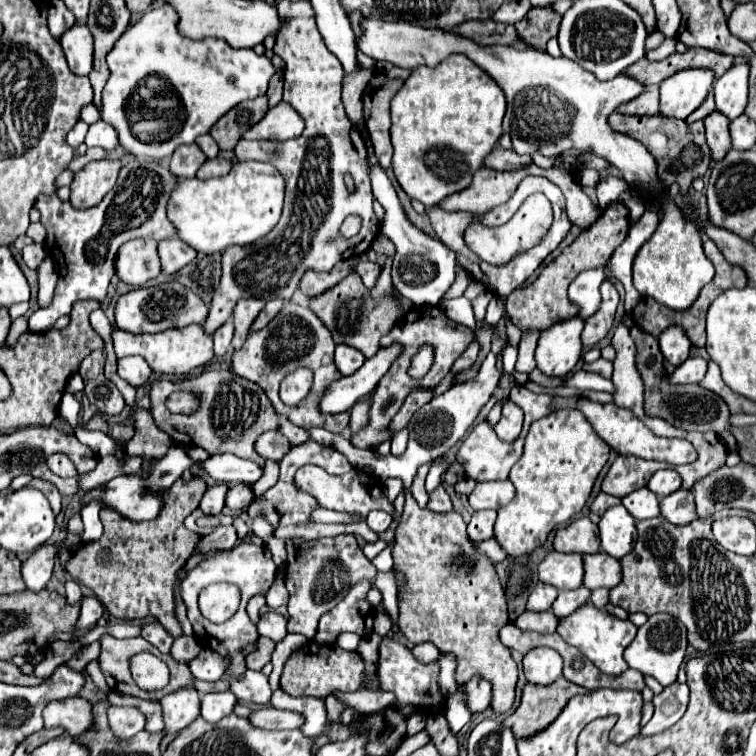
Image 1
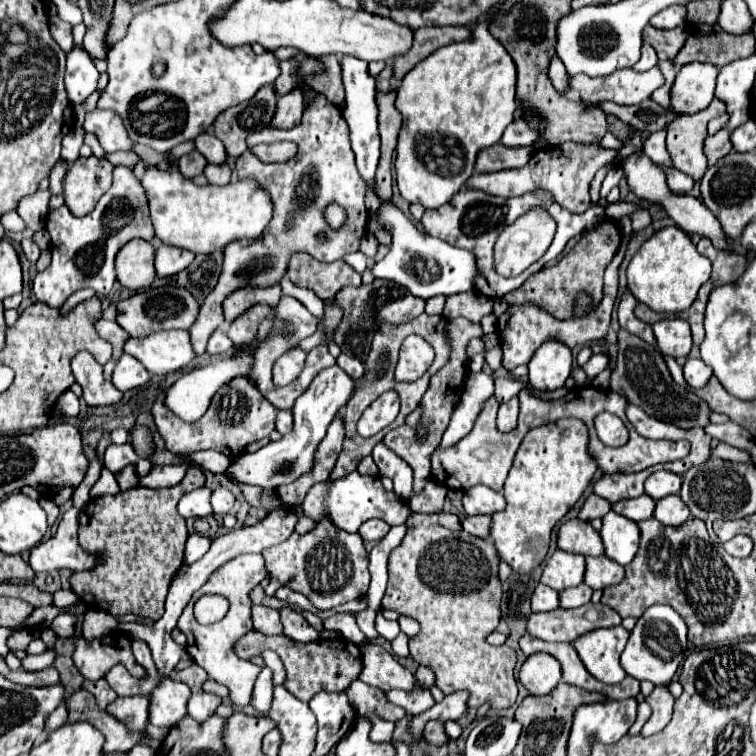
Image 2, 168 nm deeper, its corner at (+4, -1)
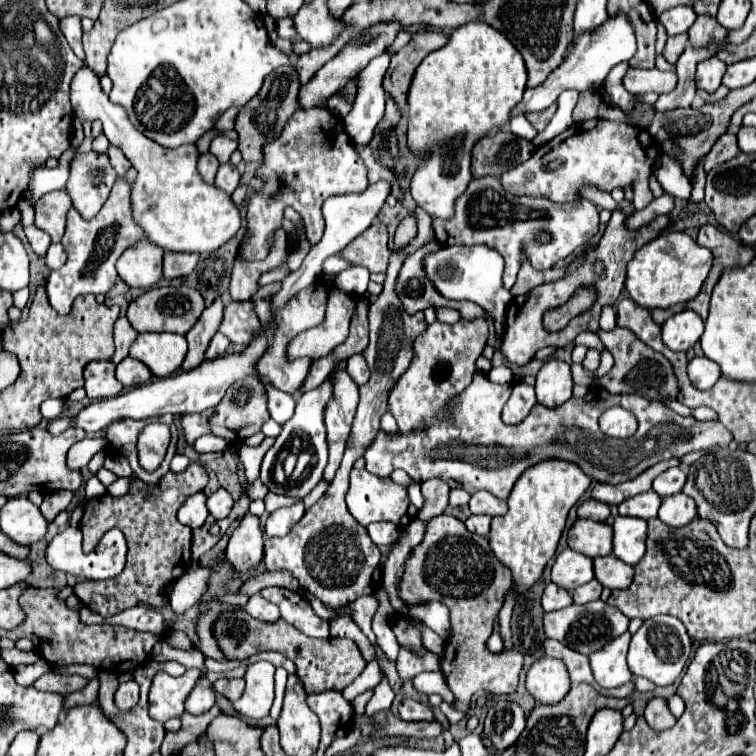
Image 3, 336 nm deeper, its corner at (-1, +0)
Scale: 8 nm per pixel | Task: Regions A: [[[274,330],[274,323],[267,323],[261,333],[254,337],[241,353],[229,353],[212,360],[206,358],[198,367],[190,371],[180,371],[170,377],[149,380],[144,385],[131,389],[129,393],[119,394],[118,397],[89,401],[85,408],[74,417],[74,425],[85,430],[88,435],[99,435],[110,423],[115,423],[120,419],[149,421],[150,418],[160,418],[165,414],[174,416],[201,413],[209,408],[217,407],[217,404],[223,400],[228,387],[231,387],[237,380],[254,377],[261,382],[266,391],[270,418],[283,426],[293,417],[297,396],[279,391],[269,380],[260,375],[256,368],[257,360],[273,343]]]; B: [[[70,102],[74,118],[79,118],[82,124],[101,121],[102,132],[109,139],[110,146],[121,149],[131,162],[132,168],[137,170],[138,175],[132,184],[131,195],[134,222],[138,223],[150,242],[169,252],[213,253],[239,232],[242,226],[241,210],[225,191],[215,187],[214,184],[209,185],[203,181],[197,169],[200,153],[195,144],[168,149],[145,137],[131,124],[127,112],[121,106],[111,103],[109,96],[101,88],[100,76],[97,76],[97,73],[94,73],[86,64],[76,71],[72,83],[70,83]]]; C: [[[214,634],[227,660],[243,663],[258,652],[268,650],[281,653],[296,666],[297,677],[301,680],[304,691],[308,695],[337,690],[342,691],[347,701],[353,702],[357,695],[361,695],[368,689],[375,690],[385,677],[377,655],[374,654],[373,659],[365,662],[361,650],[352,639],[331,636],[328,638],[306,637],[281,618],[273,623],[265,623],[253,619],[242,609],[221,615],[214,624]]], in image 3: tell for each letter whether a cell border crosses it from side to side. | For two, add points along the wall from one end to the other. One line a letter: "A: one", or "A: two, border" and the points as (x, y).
A: one
B: one
C: two, border (366, 662), (362, 670), (342, 691)

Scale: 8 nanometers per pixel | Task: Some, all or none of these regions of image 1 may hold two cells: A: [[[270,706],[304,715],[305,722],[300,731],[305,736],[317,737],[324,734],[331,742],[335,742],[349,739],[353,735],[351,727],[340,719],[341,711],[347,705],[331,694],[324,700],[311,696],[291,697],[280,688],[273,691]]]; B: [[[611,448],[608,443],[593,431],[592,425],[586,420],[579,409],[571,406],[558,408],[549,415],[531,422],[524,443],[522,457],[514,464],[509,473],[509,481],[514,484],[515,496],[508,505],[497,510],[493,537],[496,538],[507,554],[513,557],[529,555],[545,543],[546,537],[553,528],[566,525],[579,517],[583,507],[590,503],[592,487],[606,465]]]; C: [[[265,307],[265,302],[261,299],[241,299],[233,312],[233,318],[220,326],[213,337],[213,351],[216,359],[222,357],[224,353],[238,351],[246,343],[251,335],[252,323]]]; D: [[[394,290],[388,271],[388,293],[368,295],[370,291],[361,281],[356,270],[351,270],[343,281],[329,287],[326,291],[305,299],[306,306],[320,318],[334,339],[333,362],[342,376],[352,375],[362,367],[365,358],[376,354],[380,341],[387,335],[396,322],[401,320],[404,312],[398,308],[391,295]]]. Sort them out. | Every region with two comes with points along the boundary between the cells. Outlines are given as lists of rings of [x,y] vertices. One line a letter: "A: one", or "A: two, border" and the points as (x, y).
A: two, border (324, 700), (328, 718), (334, 723), (341, 722)
B: one
C: two, border (232, 319), (234, 325), (230, 344), (232, 350)
D: two, border (334, 345), (342, 343), (354, 346), (365, 357)

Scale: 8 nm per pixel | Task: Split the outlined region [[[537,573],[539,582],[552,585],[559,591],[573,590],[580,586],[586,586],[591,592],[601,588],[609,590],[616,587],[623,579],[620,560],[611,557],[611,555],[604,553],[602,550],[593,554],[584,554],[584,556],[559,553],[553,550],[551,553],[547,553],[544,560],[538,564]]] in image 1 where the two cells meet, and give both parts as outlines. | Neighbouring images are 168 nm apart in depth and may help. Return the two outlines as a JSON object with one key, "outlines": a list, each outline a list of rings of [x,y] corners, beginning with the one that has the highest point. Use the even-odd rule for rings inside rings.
{"outlines":[[[[553,550],[547,553],[538,564],[539,582],[563,590],[573,590],[583,586],[583,555],[559,553]]],[[[602,550],[583,556],[583,586],[593,592],[595,589],[613,589],[623,579],[621,562]]]]}

